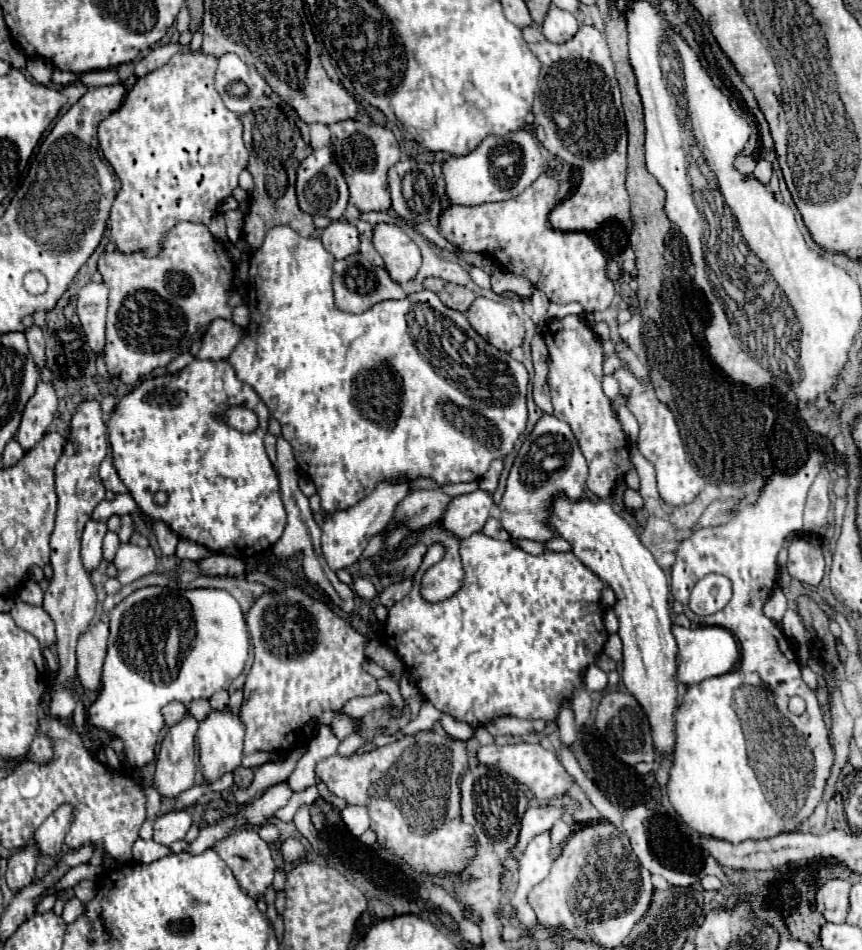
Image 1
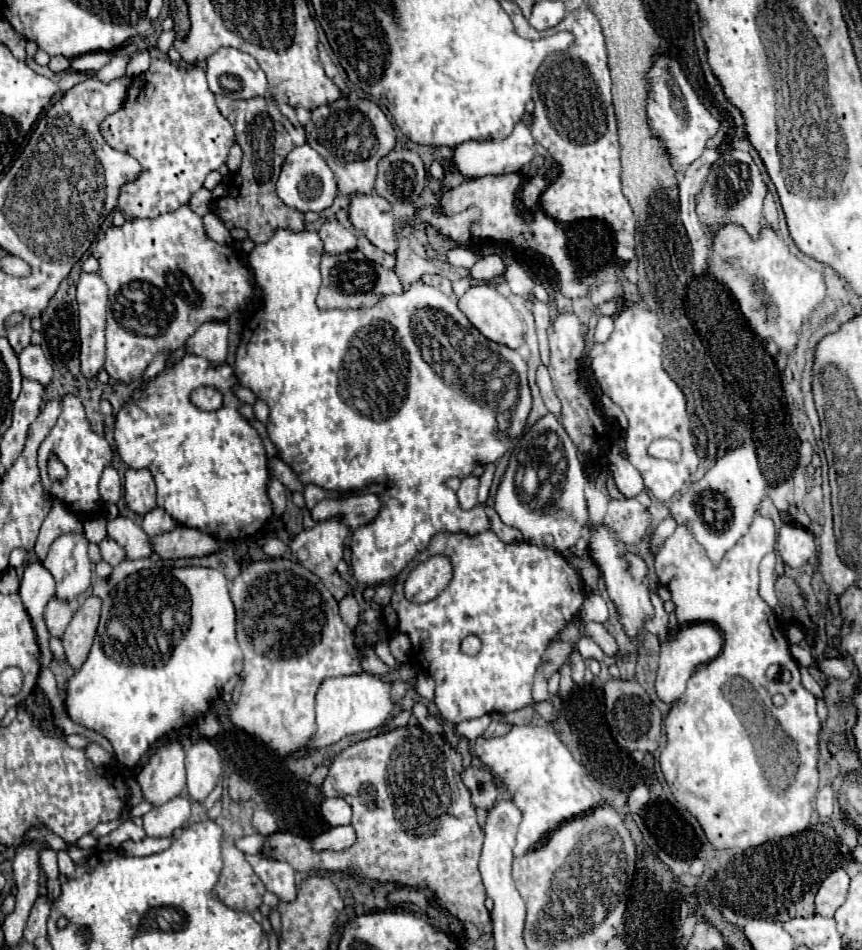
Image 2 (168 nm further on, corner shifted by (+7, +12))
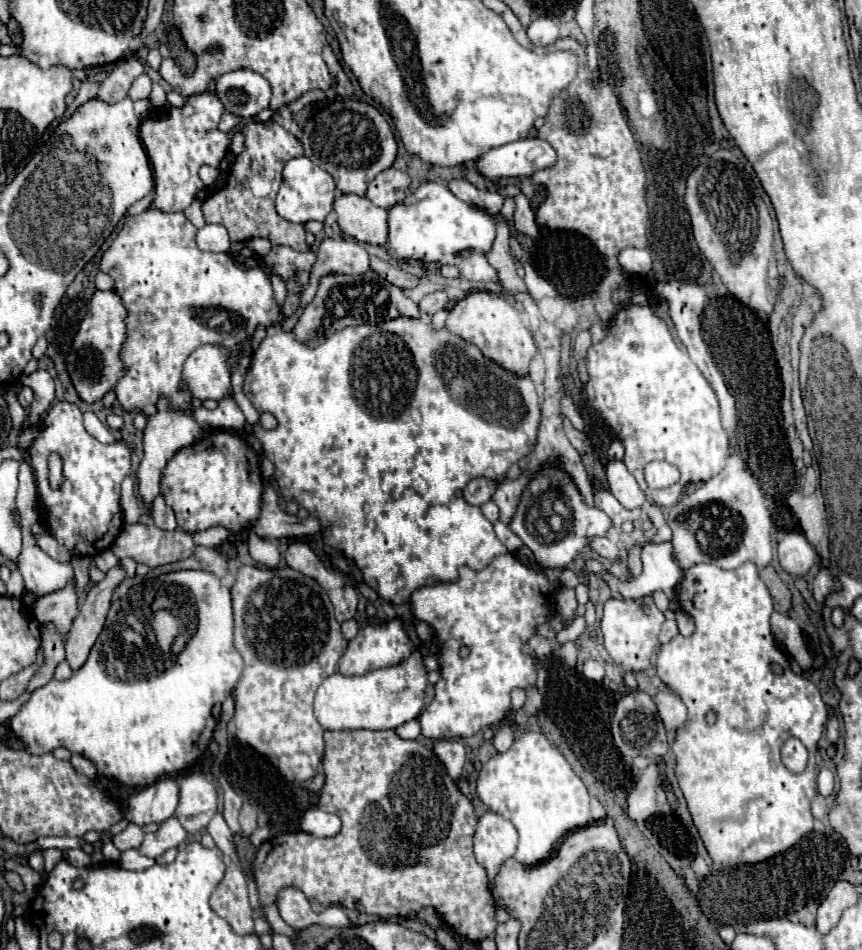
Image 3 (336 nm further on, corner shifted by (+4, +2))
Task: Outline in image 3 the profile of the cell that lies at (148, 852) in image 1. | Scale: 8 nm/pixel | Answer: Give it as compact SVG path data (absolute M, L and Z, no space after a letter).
M129 823L125 830L112 837L112 843L120 851L126 851L126 849L138 849L142 839L144 839L143 830L138 825Z

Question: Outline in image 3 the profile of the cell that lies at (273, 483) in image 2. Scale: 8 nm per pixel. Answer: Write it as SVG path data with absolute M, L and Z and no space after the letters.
M268 485L262 495L262 515L256 523L252 523L250 531L256 531L264 539L304 537L304 535L318 535L322 531L322 523L312 515L308 519L288 515L278 505L278 491Z

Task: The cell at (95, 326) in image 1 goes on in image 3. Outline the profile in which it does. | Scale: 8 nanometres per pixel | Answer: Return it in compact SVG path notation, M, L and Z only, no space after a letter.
M96 291L90 301L90 315L92 317L84 317L74 337L74 343L72 343L74 353L68 355L66 369L70 373L70 379L80 399L86 403L96 403L110 389L114 389L114 385L124 373L118 353L120 353L120 347L124 343L124 333L126 333L126 325L124 325L126 309L114 291Z

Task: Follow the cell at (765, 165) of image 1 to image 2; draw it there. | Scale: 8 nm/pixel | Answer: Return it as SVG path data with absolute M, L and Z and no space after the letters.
M737 149L723 151L721 157L711 165L709 177L697 195L697 215L701 225L705 227L705 235L713 239L719 229L733 223L745 227L753 239L759 239L759 231L763 225L765 195L767 195L767 187L761 179L761 171L755 165L753 157Z

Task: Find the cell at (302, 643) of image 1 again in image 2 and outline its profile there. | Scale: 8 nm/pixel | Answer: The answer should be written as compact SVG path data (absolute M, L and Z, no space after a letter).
M283 557L249 563L231 581L231 601L237 611L237 643L245 655L245 667L233 691L229 719L249 735L259 737L281 757L291 757L301 749L309 755L311 749L307 743L317 731L313 711L317 685L321 685L325 677L357 673L357 669L361 669L359 651L353 645L353 629L341 621L337 601L321 579L297 561Z

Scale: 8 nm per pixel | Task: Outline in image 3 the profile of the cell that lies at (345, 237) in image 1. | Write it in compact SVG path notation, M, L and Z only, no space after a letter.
M328 237L328 239L324 239L320 243L316 255L318 255L318 261L312 267L310 285L302 293L302 305L288 321L284 321L284 329L286 331L290 331L290 327L294 327L296 319L300 317L304 307L314 299L314 293L316 293L316 287L318 287L318 279L322 275L330 275L330 273L360 275L360 273L370 271L368 253L358 241L348 241L344 237L340 237L340 239L330 239Z

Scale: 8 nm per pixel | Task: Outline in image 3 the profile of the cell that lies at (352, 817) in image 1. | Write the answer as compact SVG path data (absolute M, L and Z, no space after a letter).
M308 809L302 817L302 829L314 837L332 837L340 833L340 817L320 809Z

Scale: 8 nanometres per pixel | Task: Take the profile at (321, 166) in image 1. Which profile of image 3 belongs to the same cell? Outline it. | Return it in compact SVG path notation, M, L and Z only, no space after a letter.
M308 157L290 159L284 165L282 177L284 179L276 195L276 211L286 221L292 221L292 223L324 221L326 215L334 209L334 197L336 197L334 179L324 169L320 169L316 163L312 163Z

